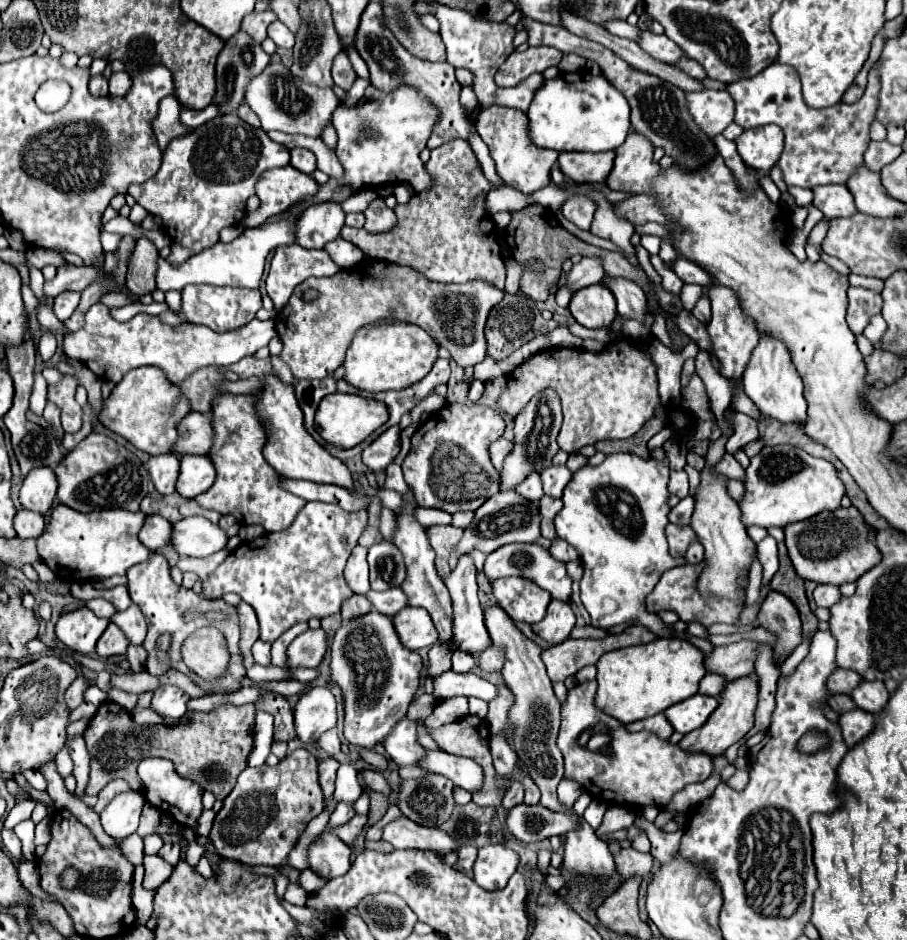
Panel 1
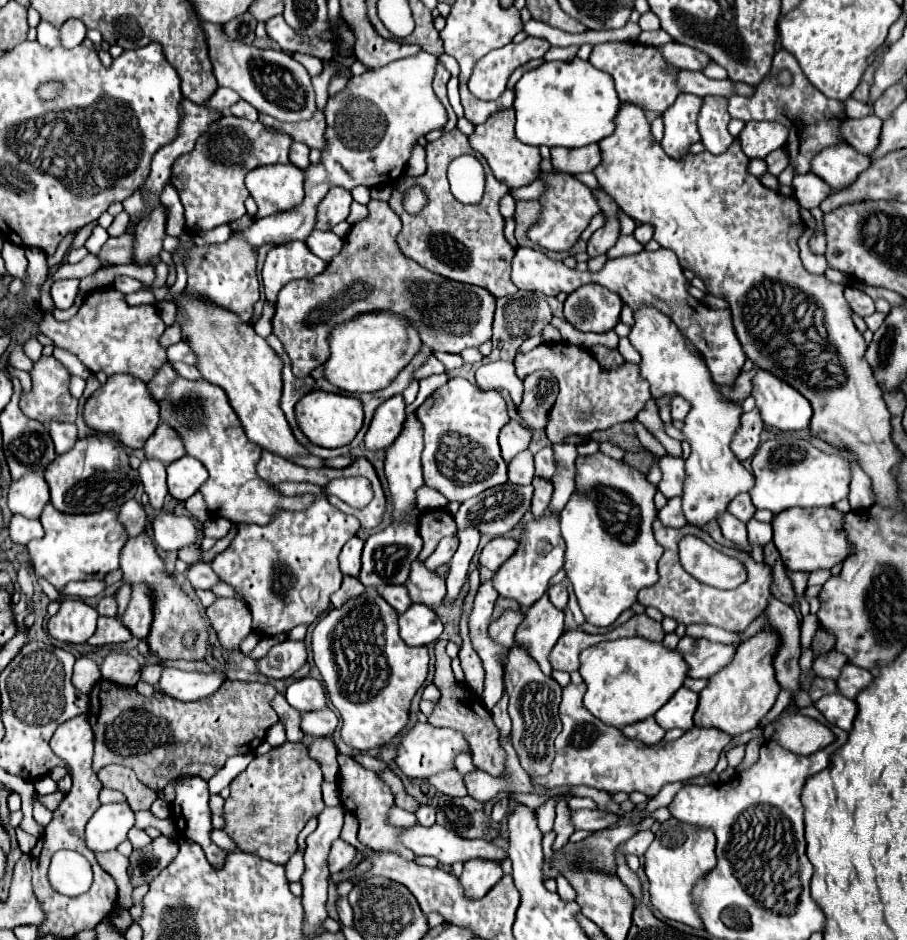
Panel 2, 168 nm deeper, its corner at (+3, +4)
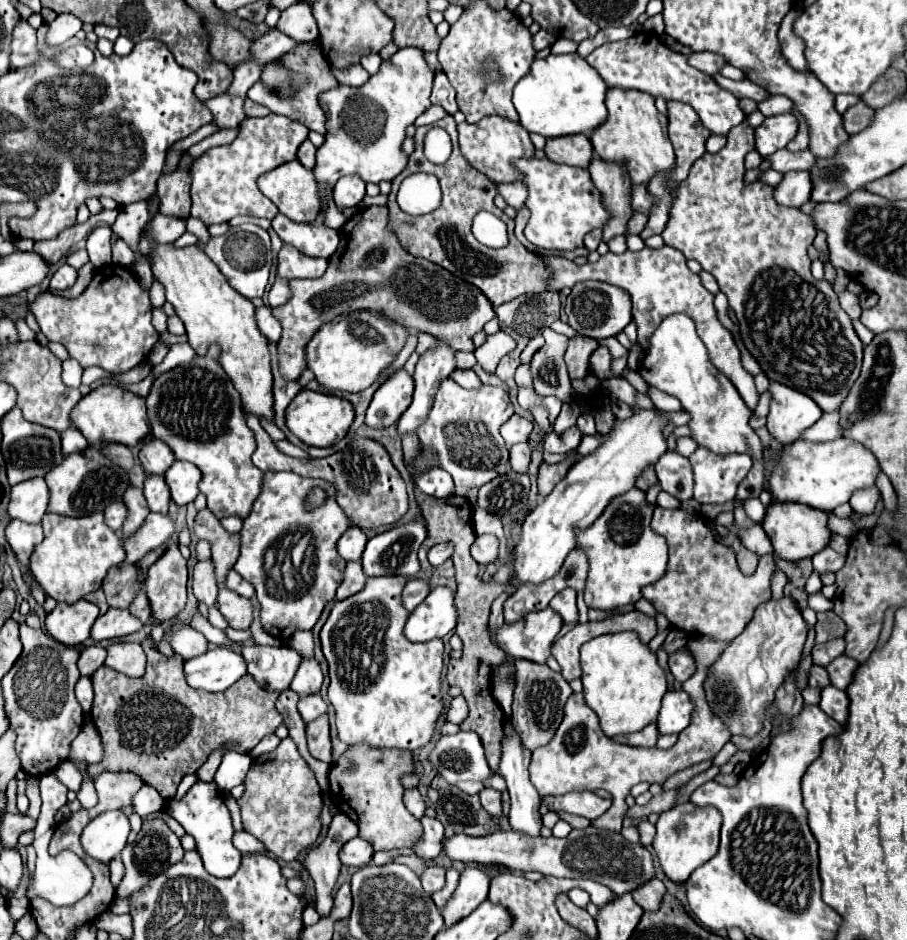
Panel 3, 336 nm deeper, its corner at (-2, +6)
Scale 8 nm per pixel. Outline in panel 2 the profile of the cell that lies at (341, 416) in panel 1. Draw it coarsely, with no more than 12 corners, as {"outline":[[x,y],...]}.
{"outline":[[311,391],[295,421],[319,447],[343,447],[363,425],[361,401]]}

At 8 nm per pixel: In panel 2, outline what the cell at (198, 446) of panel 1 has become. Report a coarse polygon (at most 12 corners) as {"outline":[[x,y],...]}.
{"outline":[[161,423],[147,439],[147,459],[169,465],[185,455],[181,437]]}

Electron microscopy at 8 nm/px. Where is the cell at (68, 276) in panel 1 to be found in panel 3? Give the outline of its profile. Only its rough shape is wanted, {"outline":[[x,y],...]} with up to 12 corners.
{"outline":[[154,215],[138,251],[148,257],[156,245],[174,243],[184,219]]}

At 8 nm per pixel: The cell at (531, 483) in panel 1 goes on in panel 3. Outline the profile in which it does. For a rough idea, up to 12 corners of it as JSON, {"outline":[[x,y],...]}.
{"outline":[[528,443],[510,449],[510,467],[528,473],[532,449]]}

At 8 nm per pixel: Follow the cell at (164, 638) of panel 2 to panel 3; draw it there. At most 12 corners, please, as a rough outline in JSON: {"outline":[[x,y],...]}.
{"outline":[[130,487],[124,495],[128,519],[122,535],[136,535],[150,513],[144,493]]}

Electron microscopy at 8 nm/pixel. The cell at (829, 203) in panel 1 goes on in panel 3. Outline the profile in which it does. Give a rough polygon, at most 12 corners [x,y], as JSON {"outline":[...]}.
{"outline":[[790,171],[774,189],[786,207],[810,201],[808,171]]}

